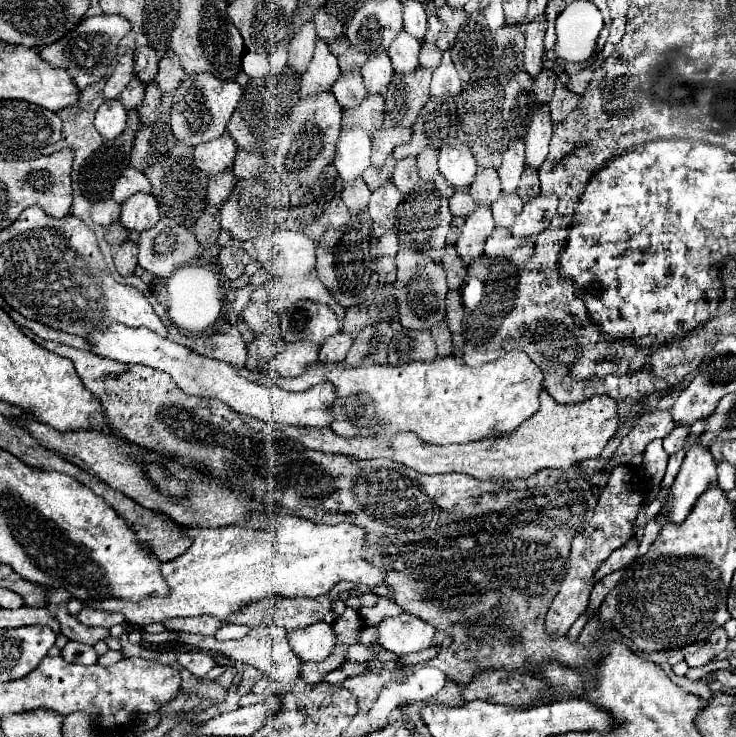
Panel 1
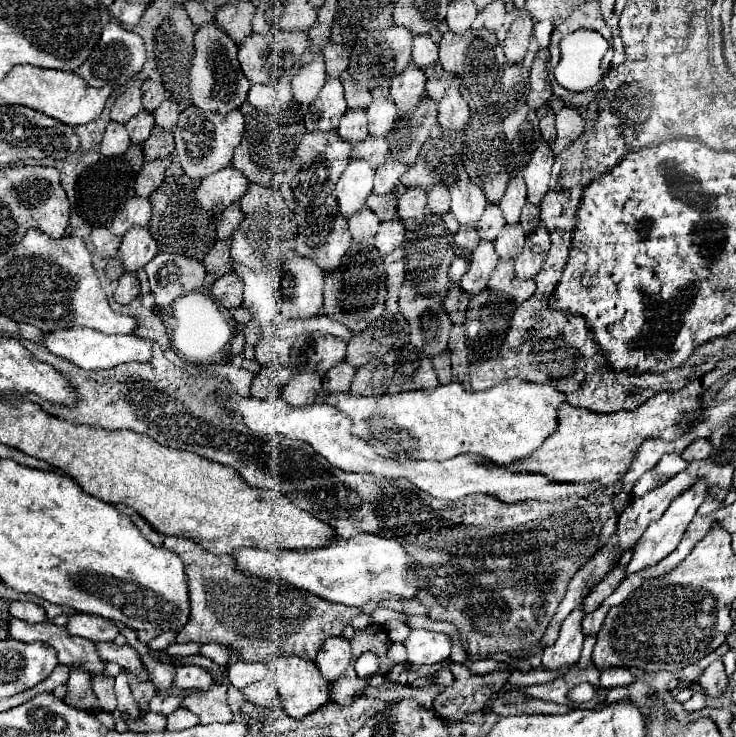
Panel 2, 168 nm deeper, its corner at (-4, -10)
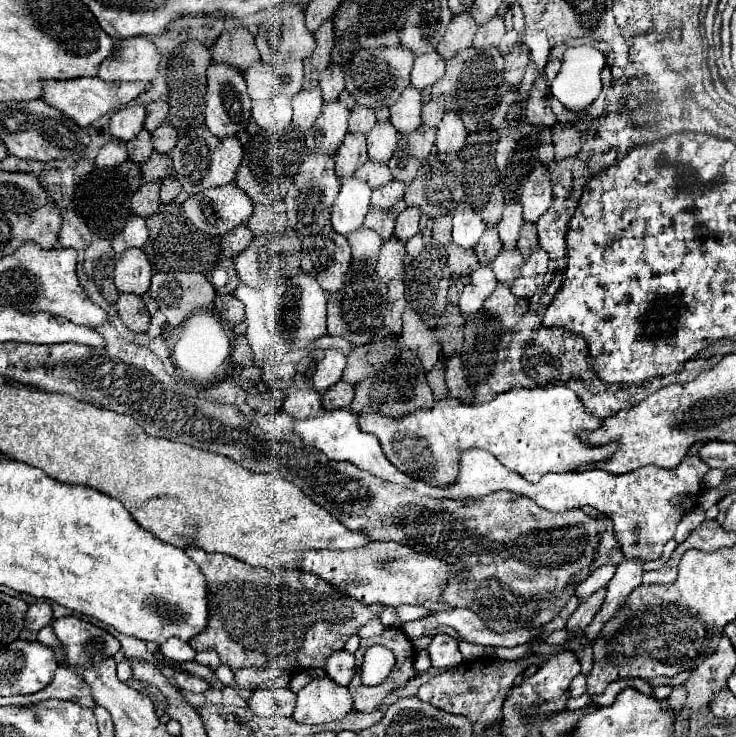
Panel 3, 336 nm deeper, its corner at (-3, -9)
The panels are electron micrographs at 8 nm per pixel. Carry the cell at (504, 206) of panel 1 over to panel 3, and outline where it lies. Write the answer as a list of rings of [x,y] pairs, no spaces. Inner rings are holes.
[[[501,248],[499,256],[493,260],[493,270],[499,282],[513,282],[513,278],[517,278],[521,262],[525,258],[521,256],[519,248]]]

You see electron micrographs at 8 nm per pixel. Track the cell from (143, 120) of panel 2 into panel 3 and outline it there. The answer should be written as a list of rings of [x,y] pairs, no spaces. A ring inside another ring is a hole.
[[[143,128],[133,140],[127,142],[127,150],[129,150],[129,158],[135,162],[145,162],[149,158],[149,154],[153,152],[153,142],[151,142],[151,134]]]

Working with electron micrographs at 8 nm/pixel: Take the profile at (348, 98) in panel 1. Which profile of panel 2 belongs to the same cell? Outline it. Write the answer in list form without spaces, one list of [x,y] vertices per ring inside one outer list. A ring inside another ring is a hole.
[[[348,109],[346,115],[340,121],[338,135],[342,137],[342,141],[350,141],[350,145],[360,143],[368,135],[366,111],[362,111],[362,109],[356,109],[356,111],[354,109]]]

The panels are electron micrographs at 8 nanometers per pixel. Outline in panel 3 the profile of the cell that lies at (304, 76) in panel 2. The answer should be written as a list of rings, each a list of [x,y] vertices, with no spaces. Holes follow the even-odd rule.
[[[319,84],[299,90],[291,102],[293,102],[295,126],[299,130],[309,130],[309,126],[313,126],[313,122],[317,120],[317,114],[321,112],[321,106],[323,106],[323,96],[321,96]]]

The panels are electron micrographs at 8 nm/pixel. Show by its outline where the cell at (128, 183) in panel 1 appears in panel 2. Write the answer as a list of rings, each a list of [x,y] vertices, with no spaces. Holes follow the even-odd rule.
[[[142,197],[128,199],[112,223],[114,235],[122,237],[132,227],[146,227],[150,221],[150,211],[152,209],[148,199],[142,199]]]

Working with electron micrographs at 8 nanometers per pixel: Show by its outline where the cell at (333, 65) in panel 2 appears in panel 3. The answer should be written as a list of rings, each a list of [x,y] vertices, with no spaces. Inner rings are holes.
[[[331,62],[325,68],[325,72],[319,76],[319,86],[321,86],[325,102],[337,100],[341,90],[343,90],[343,70],[341,70],[341,64]]]

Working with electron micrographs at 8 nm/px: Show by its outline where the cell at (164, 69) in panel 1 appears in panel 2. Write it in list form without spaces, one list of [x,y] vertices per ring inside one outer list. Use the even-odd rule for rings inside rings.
[[[166,99],[156,111],[154,111],[154,117],[156,117],[156,125],[160,125],[162,129],[172,129],[178,121],[178,115],[180,115],[180,109],[178,109],[178,103],[172,101],[172,99]]]

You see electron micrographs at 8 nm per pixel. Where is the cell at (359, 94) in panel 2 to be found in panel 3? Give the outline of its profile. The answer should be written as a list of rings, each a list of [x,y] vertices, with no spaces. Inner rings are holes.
[[[355,104],[349,114],[349,132],[367,134],[375,126],[375,112],[369,106]]]

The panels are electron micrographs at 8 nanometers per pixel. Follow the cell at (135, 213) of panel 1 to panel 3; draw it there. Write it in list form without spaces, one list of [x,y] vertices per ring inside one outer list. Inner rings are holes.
[[[129,248],[121,254],[115,264],[115,286],[119,292],[145,294],[149,290],[149,280],[153,276],[151,262],[141,248]]]

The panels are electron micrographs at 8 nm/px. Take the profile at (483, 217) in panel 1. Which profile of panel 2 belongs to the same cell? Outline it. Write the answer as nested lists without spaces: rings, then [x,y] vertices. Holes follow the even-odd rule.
[[[480,243],[478,249],[472,253],[472,261],[470,267],[466,271],[466,275],[460,281],[460,289],[476,295],[482,289],[486,289],[486,283],[494,271],[494,265],[498,265],[498,255],[494,251],[494,243]]]

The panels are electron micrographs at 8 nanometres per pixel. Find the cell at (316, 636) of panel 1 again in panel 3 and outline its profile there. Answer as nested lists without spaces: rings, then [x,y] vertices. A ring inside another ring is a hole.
[[[337,650],[327,658],[325,672],[329,678],[333,678],[337,684],[347,686],[355,674],[355,656],[347,650]]]

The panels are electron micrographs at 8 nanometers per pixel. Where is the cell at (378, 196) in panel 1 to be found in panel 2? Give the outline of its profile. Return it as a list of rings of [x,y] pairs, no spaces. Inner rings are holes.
[[[398,219],[384,221],[380,223],[380,231],[376,235],[376,249],[380,251],[382,257],[386,257],[404,243],[404,235],[406,235],[404,225]]]

